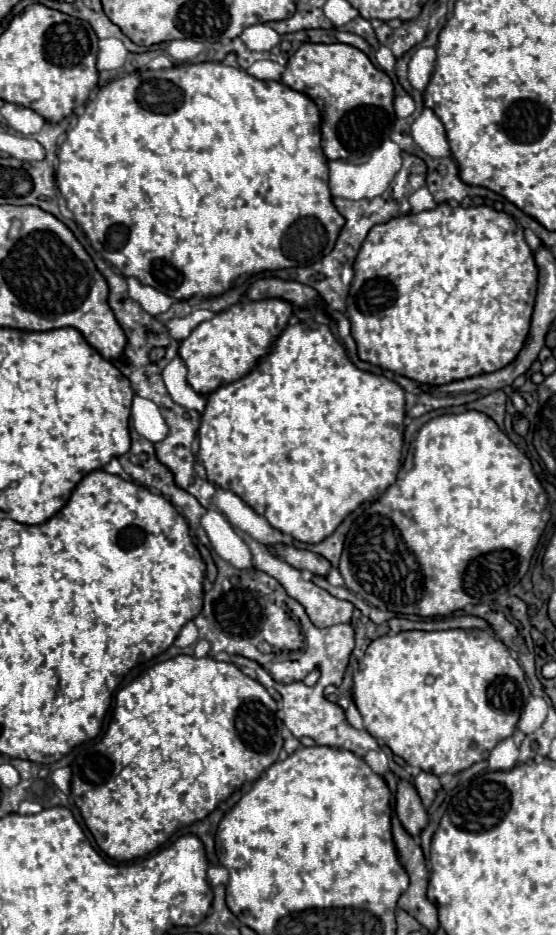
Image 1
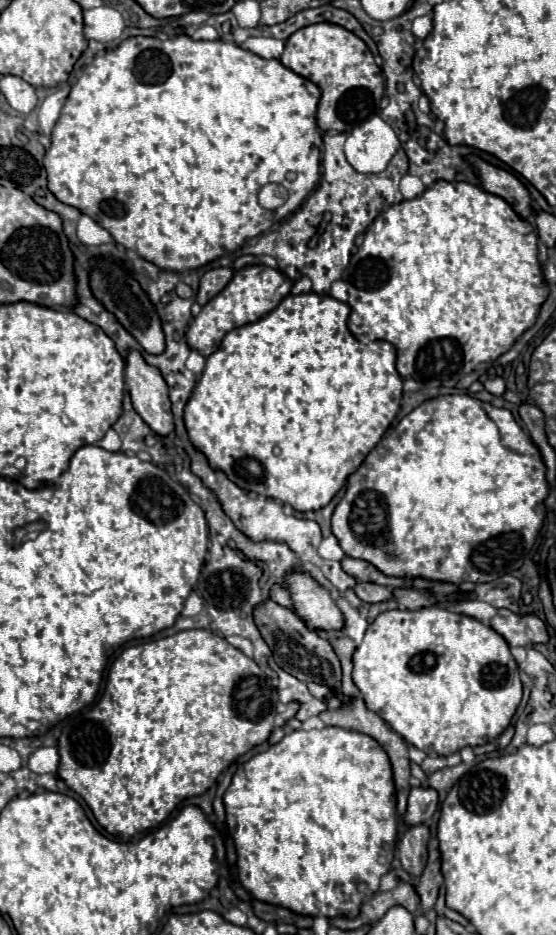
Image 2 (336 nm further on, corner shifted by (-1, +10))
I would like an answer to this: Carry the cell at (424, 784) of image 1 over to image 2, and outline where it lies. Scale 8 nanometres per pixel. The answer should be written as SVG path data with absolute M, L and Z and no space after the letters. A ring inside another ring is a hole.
M411 788L409 800L407 800L407 812L405 812L405 824L417 826L427 824L437 810L437 792L431 788Z

